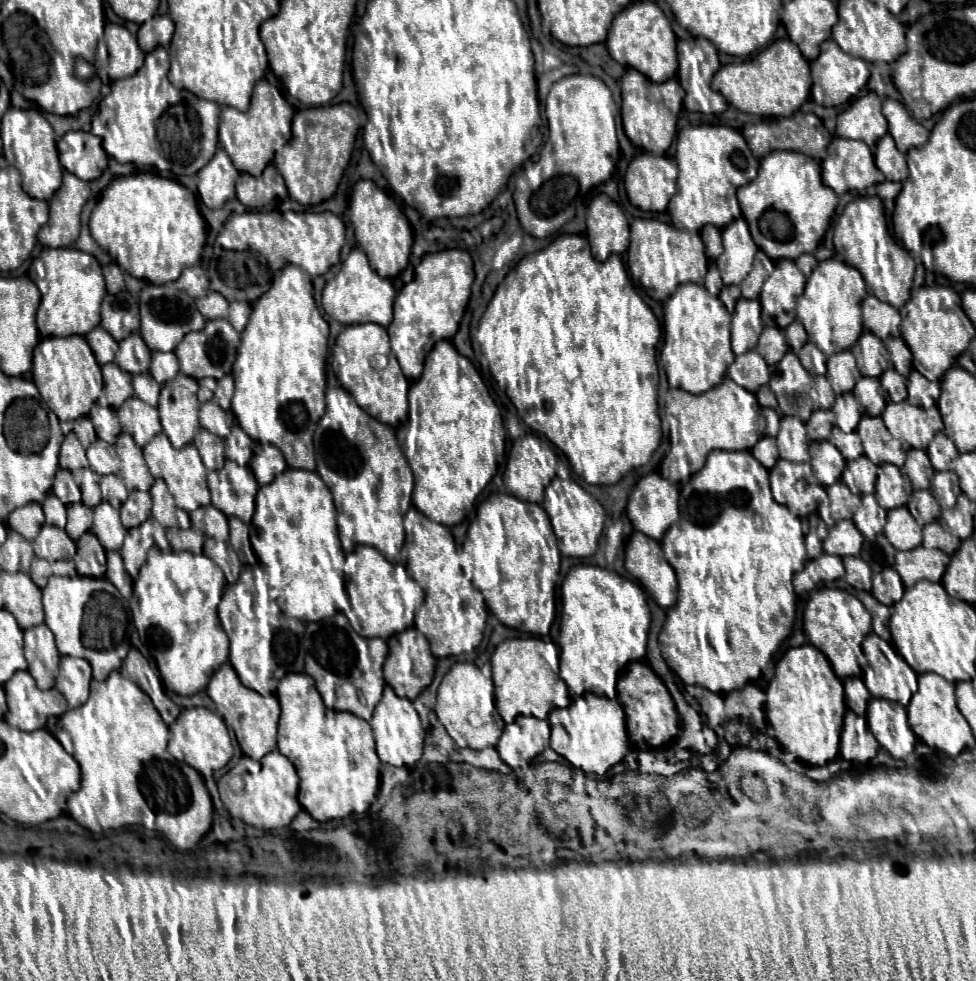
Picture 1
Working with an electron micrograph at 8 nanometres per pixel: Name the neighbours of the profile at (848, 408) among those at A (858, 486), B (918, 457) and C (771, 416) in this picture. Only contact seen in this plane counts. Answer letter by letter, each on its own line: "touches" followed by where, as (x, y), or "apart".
A: apart
B: apart
C: apart

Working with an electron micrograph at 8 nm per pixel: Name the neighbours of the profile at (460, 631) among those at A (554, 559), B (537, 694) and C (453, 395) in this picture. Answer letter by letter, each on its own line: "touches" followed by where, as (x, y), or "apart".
A: touches (472, 583)
B: apart
C: touches (430, 517)

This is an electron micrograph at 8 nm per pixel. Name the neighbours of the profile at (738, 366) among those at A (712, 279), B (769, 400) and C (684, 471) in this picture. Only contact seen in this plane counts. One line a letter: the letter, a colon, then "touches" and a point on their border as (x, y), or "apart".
A: apart
B: touches (760, 387)
C: touches (739, 385)

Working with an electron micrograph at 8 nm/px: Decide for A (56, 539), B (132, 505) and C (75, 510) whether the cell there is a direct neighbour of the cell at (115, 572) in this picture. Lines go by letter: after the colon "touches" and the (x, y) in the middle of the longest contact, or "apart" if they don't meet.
A: apart
B: apart
C: apart

